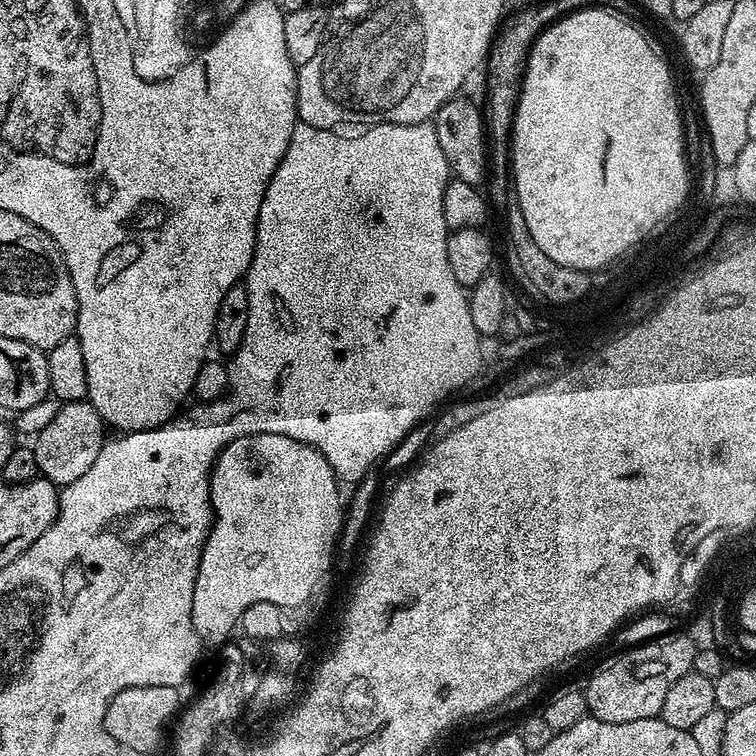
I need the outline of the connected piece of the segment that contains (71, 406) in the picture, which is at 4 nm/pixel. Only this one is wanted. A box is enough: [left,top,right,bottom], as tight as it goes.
[32,399,106,486]

